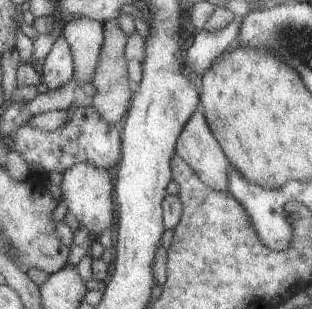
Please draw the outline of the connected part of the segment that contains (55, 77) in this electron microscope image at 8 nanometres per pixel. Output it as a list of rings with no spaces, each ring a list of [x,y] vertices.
[[[63,34],[55,40],[55,44],[44,61],[42,81],[47,84],[48,90],[60,88],[73,77],[73,54]]]

